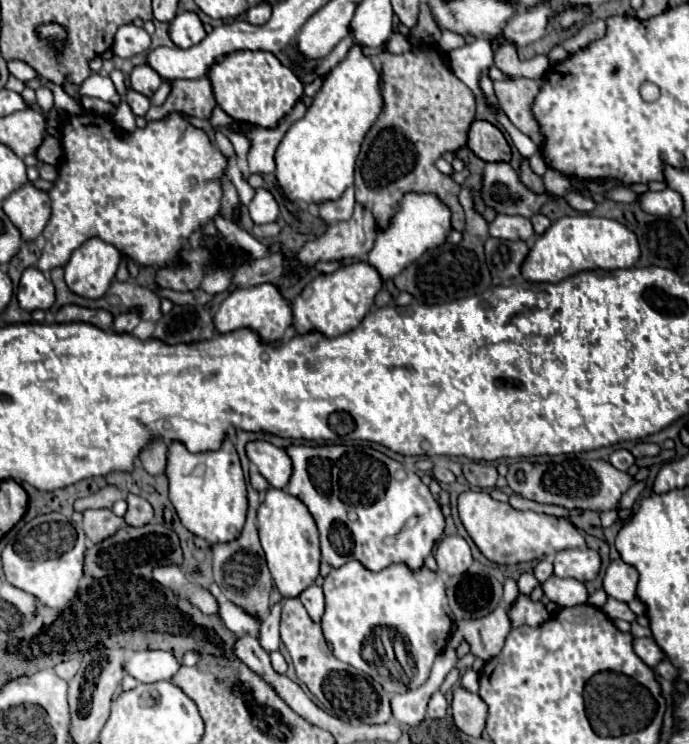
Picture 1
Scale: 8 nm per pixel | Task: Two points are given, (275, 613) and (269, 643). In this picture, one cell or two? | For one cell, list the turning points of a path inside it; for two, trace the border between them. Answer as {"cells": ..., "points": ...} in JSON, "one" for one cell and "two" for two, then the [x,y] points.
{"cells":"one","points":[[275,628]]}

